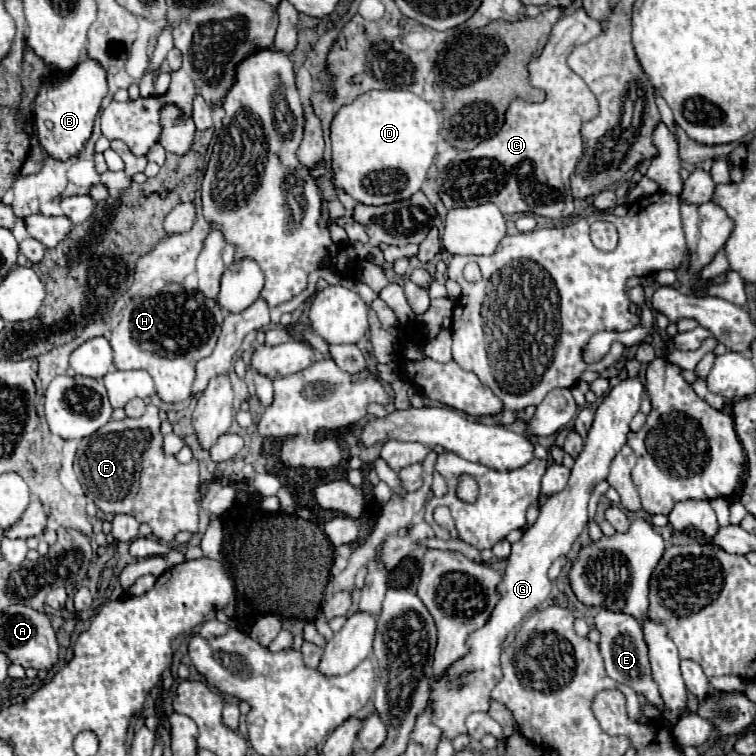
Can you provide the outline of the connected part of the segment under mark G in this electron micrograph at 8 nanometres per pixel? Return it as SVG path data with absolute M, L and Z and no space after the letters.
M630 377L614 385L604 397L602 403L596 409L594 423L590 427L588 439L584 441L582 453L576 457L570 481L558 497L550 497L542 505L542 513L538 521L524 531L522 539L512 545L512 553L506 559L506 571L498 585L500 601L496 603L490 619L484 623L484 627L472 631L466 639L468 653L452 663L450 667L462 667L460 673L456 671L444 671L438 679L432 681L430 687L430 701L428 709L432 711L432 723L442 729L442 737L454 739L460 733L466 733L466 717L474 711L488 711L490 691L496 683L502 681L502 667L500 667L500 655L504 649L504 643L510 633L516 631L516 627L540 605L548 599L552 591L552 583L546 577L548 567L554 559L566 555L576 541L576 537L582 533L582 529L588 525L588 499L594 487L608 477L608 467L618 449L626 443L626 435L630 431L632 417L640 411L642 397L646 395L646 387L640 377Z

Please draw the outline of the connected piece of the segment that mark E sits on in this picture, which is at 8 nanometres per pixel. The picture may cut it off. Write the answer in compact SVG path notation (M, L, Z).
M600 609L596 619L594 619L596 629L602 633L600 637L600 649L602 649L602 657L604 657L604 665L606 665L606 673L622 683L632 687L638 695L644 695L648 703L656 705L658 709L664 709L664 701L660 697L658 685L652 679L652 671L650 671L650 661L648 661L648 647L644 643L642 637L642 629L638 625L638 621L626 613L610 613L608 609Z

